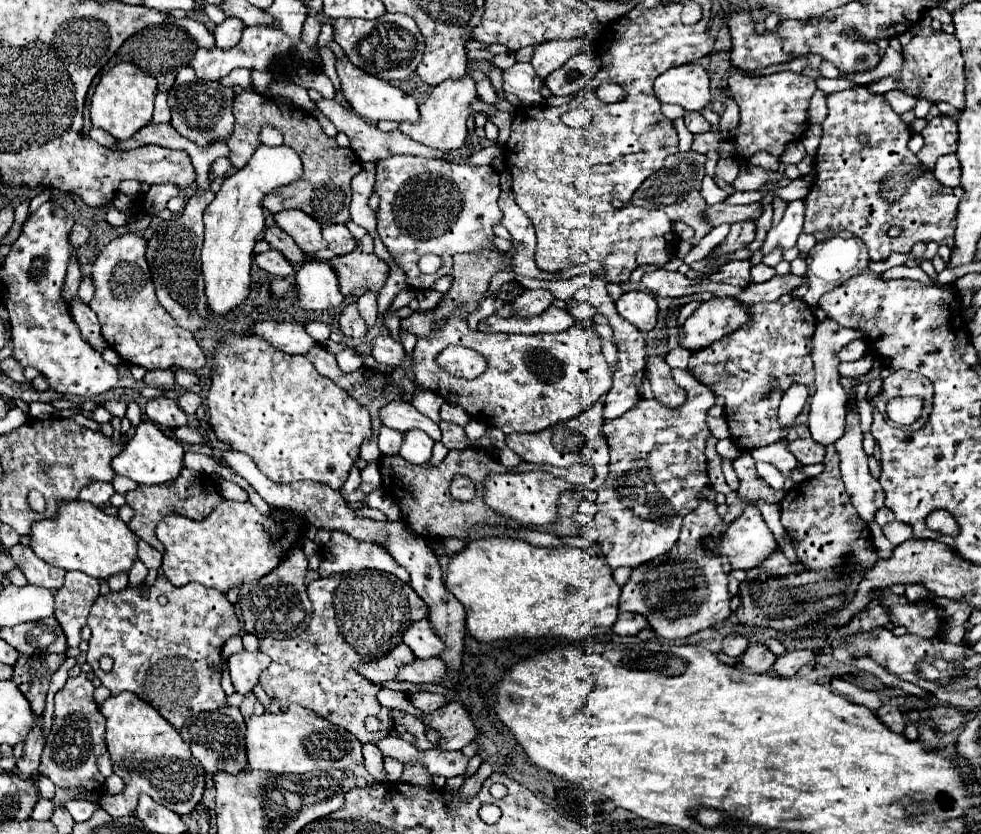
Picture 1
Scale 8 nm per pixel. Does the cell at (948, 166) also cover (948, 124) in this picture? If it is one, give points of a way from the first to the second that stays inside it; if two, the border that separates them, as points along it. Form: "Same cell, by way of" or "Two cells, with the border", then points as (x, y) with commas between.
Two cells, with the border (933, 171), (937, 159), (940, 156), (955, 153)

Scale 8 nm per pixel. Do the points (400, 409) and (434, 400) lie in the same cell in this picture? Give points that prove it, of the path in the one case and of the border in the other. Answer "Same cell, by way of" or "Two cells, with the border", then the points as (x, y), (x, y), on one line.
Two cells, with the border (411, 402), (416, 410), (419, 410), (439, 425)

